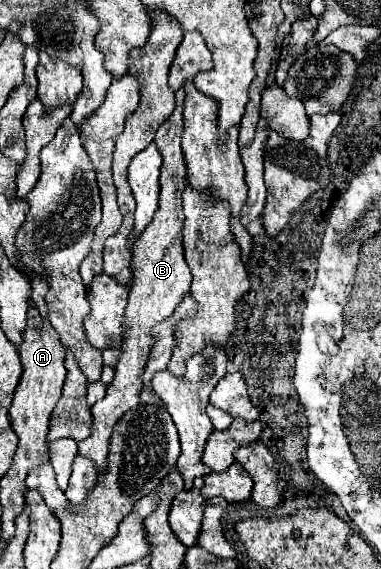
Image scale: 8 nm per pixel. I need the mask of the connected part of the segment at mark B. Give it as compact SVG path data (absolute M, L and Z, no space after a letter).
M184 89L176 93L176 109L158 127L154 143L158 145L158 151L162 153L162 169L160 169L160 205L158 211L154 213L152 223L144 229L144 233L138 237L138 241L132 247L132 281L130 281L130 293L128 293L128 307L126 307L126 335L122 335L122 345L120 345L120 357L116 363L116 377L108 385L106 397L98 401L92 407L92 433L84 441L78 443L78 449L84 457L90 457L100 469L106 465L106 455L108 455L108 443L110 443L110 433L118 419L128 411L140 405L140 391L142 391L142 373L144 365L150 355L150 345L152 345L152 327L166 317L174 313L178 303L182 301L182 295L190 291L190 281L192 273L186 265L184 251L182 251L182 223L184 223L184 213L182 213L182 191L186 189L186 161L182 155L180 147L180 135L184 129L182 121L182 107L184 107Z

